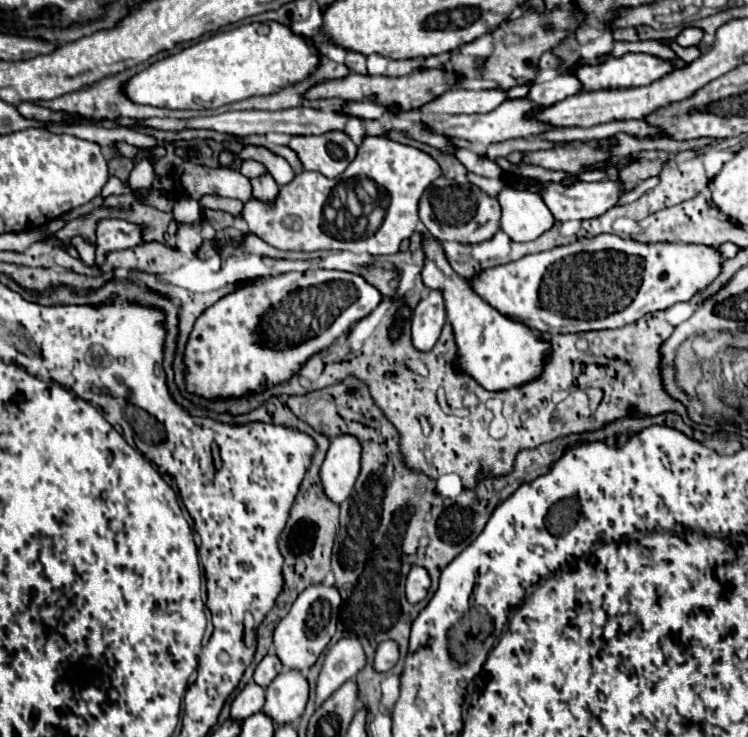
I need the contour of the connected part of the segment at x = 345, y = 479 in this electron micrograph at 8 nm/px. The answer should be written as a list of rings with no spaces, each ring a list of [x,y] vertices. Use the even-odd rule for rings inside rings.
[[[356,436],[332,438],[326,460],[320,470],[324,494],[336,504],[344,502],[360,472],[360,442]]]

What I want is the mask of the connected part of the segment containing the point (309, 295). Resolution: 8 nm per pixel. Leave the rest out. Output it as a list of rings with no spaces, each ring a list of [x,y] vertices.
[[[306,270],[288,272],[262,282],[248,284],[210,306],[194,324],[190,342],[186,346],[186,388],[206,398],[218,396],[242,396],[258,390],[260,386],[272,386],[288,380],[312,354],[328,348],[338,338],[346,336],[350,326],[368,316],[382,296],[360,274],[344,270]]]

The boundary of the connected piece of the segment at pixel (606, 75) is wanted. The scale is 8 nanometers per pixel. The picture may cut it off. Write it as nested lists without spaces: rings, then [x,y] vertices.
[[[624,54],[596,66],[582,66],[576,70],[576,76],[586,92],[602,88],[636,88],[648,86],[652,80],[660,80],[664,72],[684,68],[684,64],[686,62],[680,58],[672,58],[672,64],[668,64],[668,60],[660,60],[658,56]]]

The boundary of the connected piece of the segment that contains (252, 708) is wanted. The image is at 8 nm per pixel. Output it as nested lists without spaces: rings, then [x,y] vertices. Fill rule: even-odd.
[[[250,682],[242,688],[242,692],[234,698],[232,702],[232,710],[230,710],[230,716],[232,718],[248,718],[256,712],[260,712],[264,706],[264,688],[258,686],[256,682]]]

